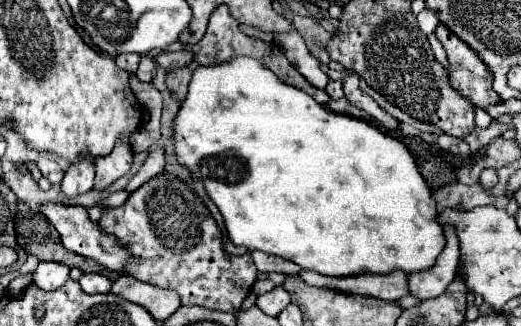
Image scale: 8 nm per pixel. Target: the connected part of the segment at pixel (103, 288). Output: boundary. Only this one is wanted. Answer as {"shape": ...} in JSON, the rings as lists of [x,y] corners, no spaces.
{"shape":[[[85,273],[81,279],[79,279],[79,285],[85,293],[89,295],[95,295],[95,293],[109,293],[111,291],[111,281],[105,277],[105,275],[99,275],[99,273]]]}

